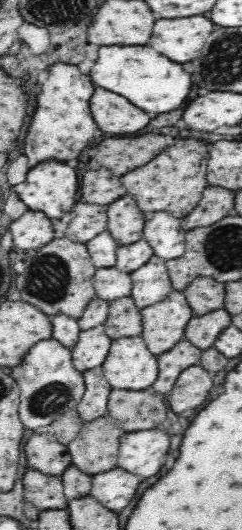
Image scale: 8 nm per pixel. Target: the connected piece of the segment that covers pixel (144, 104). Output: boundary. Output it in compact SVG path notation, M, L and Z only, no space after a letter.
M100 46L96 64L90 72L94 86L102 86L128 98L144 112L170 112L186 102L192 88L190 74L178 62L170 62L150 46Z

